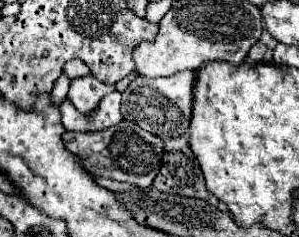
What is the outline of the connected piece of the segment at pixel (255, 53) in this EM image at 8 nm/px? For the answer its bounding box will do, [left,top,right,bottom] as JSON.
[247,42,273,64]

